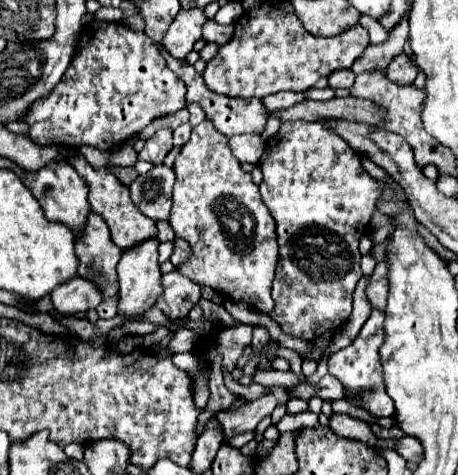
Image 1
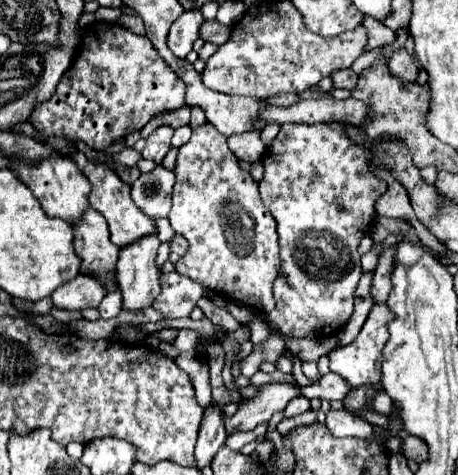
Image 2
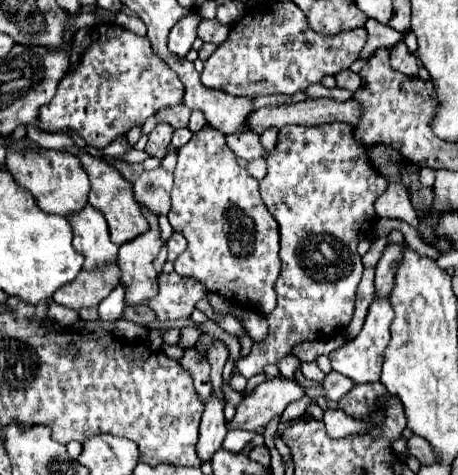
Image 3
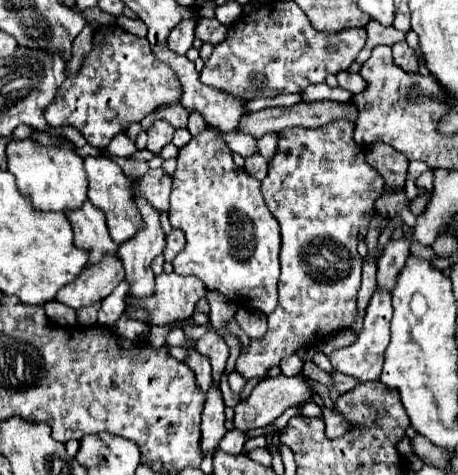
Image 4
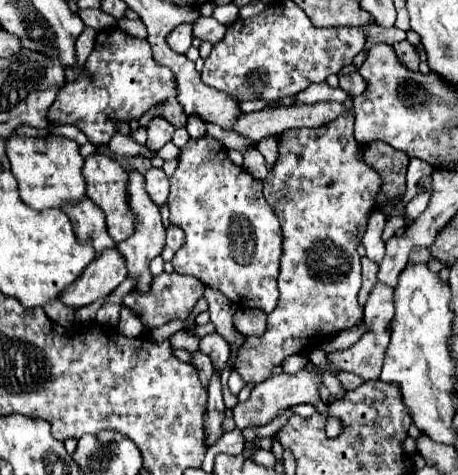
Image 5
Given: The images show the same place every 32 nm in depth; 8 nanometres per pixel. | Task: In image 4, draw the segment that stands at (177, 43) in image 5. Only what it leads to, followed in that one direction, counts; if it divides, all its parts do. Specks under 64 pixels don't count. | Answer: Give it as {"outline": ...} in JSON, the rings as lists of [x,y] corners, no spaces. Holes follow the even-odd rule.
{"outline":[[[184,20],[180,22],[170,34],[168,34],[168,48],[176,54],[186,54],[194,40],[194,26],[196,20]]]}

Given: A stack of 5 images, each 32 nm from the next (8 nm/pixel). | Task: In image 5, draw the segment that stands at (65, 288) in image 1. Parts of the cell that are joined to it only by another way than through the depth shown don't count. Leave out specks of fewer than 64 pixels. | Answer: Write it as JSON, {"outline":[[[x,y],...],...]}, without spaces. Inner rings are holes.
{"outline":[[[108,248],[108,252],[102,252],[84,270],[84,276],[80,276],[76,284],[60,294],[60,300],[72,308],[88,306],[100,296],[114,292],[118,284],[126,280],[126,276],[128,268],[124,264],[124,256],[120,256],[118,248]]]}

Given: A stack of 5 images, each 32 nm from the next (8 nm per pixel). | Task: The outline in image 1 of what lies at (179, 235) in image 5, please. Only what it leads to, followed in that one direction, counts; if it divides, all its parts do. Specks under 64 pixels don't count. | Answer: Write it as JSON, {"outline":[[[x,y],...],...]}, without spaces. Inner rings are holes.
{"outline":[[[174,238],[174,252],[172,252],[172,256],[170,256],[170,262],[172,262],[174,266],[178,266],[178,264],[182,264],[188,256],[190,256],[190,246],[188,246],[188,242],[186,242],[184,238]]]}

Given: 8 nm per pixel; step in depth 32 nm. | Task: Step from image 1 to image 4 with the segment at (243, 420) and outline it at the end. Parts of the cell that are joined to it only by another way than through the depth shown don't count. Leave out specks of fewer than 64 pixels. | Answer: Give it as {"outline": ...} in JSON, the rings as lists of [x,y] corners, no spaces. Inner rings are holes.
{"outline":[[[304,372],[296,374],[296,376],[268,376],[268,380],[264,378],[262,382],[258,382],[258,386],[252,390],[252,394],[238,402],[238,406],[234,408],[234,428],[238,430],[252,430],[252,428],[262,428],[268,426],[274,418],[278,418],[286,408],[302,404],[302,402],[314,402],[316,398],[316,390],[314,390],[314,380],[308,378]]]}

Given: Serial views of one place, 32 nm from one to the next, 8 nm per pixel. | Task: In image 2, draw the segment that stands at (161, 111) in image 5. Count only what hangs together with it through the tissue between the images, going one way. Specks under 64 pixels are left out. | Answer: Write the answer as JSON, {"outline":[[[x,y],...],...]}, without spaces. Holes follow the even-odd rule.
{"outline":[[[184,106],[184,108],[178,108],[176,112],[160,112],[160,116],[152,118],[148,124],[152,124],[154,130],[156,130],[158,126],[162,126],[162,124],[168,124],[168,126],[172,126],[172,128],[178,128],[178,126],[188,124],[188,120],[190,120],[190,108]]]}

